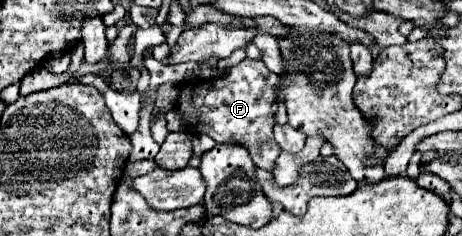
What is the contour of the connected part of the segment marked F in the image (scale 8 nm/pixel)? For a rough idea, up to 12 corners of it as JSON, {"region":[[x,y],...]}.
{"region":[[246,58],[204,88],[178,86],[194,134],[244,146],[272,172],[280,78]]}

